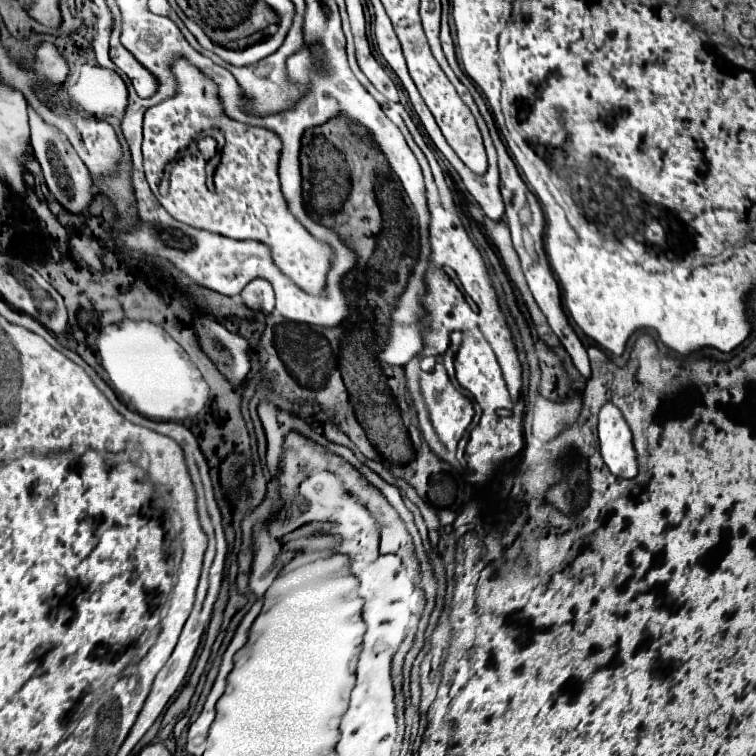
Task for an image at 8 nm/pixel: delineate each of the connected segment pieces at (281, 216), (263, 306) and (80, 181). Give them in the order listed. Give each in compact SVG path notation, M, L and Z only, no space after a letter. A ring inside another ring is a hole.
M176 56L172 62L172 72L178 82L176 94L158 106L152 106L144 116L144 172L158 202L174 220L180 220L192 228L218 232L226 238L256 240L266 244L272 252L274 264L292 282L296 282L296 286L308 294L324 296L326 276L332 266L332 248L314 238L286 204L278 176L282 142L270 130L244 126L222 116L222 112L208 100L212 94L210 88L205 87L205 97L202 97L204 74L186 58ZM206 128L220 129L226 139L224 148L220 150L220 164L213 177L214 191L209 191L206 186L204 170L206 162L217 152L213 137L202 139L202 146L195 154L176 158L176 154L182 152L194 140L194 136Z
M250 282L242 290L240 298L246 308L262 310L264 314L270 314L274 310L274 290L268 288L268 282Z
M30 106L28 108L28 116L30 116L30 130L32 130L32 148L34 148L34 154L42 166L42 172L44 172L44 178L46 178L46 184L52 192L52 196L70 212L78 214L82 212L88 202L92 200L92 180L90 180L90 174L88 174L88 168L84 166L84 162L80 160L80 156L76 154L76 150L72 148L70 140L52 124L44 122L42 116Z

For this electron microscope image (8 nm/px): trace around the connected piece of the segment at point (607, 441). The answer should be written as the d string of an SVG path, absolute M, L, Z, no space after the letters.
M604 404L598 416L600 452L614 476L636 478L638 458L632 442L632 432L622 412L614 404Z

